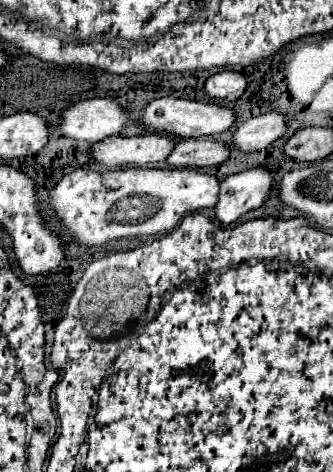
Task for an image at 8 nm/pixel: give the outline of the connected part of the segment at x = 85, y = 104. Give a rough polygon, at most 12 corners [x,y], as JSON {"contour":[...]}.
{"contour":[[90,98],[68,106],[58,130],[94,144],[118,136],[130,116],[116,102]]}

